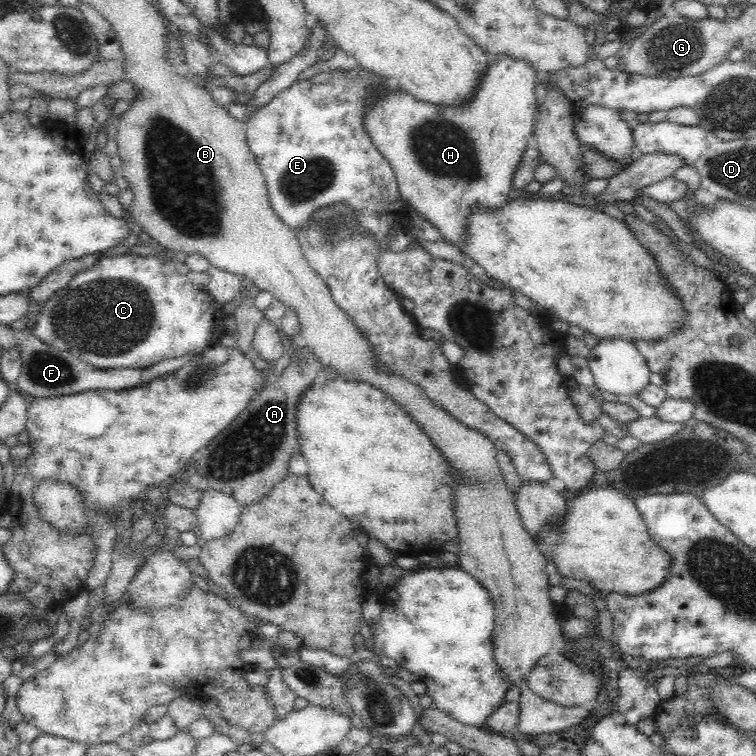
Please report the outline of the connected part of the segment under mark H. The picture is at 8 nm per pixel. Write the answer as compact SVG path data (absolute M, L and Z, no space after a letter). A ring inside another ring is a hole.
M496 55L488 64L477 90L462 104L418 100L402 91L402 88L391 88L385 84L380 91L372 94L366 114L362 114L364 131L368 133L373 146L390 163L402 200L423 218L430 220L440 230L443 240L455 247L466 238L466 224L472 206L496 210L504 206L510 192L515 192L512 186L514 173L533 140L534 117L539 106L536 69L525 60L506 55Z

